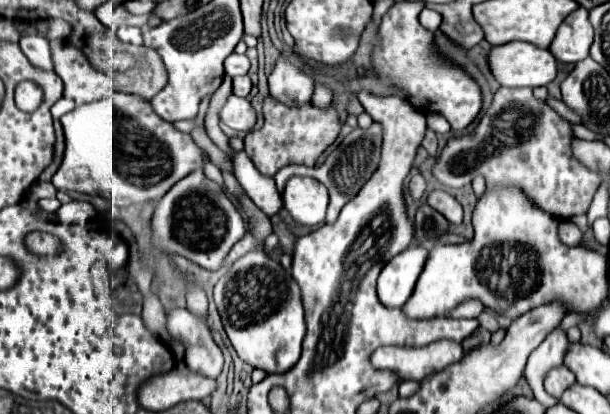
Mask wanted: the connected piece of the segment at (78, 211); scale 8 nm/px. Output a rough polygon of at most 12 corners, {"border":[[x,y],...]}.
{"border":[[71,200],[57,210],[63,224],[85,224],[95,216],[89,202]]}

